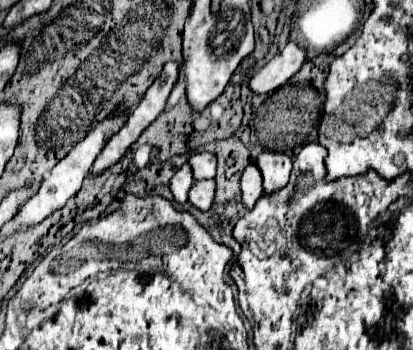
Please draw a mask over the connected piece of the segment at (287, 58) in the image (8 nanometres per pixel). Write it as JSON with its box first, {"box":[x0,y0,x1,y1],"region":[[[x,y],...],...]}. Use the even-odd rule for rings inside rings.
{"box":[250,42,306,94],"region":[[[288,42],[286,48],[266,62],[250,80],[250,88],[258,94],[268,94],[286,84],[306,62],[306,48],[298,42]]]}

